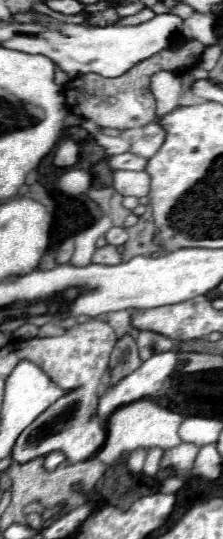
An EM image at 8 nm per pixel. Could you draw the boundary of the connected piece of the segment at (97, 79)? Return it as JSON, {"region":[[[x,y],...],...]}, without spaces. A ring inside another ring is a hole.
{"region":[[[186,40],[180,50],[164,50],[158,52],[156,56],[140,62],[132,70],[128,70],[120,78],[102,78],[102,76],[80,76],[80,80],[70,80],[64,86],[66,92],[66,104],[70,106],[68,110],[80,118],[90,118],[102,128],[136,128],[144,126],[156,120],[156,104],[154,96],[150,92],[150,78],[152,74],[160,70],[170,70],[170,72],[184,72],[190,70],[198,64],[200,56],[204,52],[204,46],[198,40]]]}

